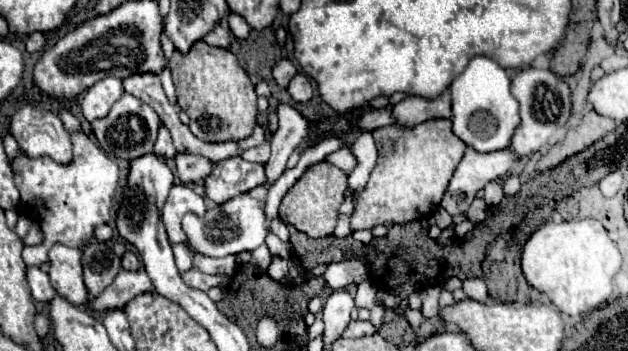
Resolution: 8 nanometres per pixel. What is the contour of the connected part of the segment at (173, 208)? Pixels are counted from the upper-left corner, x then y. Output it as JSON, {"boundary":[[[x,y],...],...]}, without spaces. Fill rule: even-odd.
{"boundary":[[[174,184],[172,190],[170,190],[170,196],[164,204],[164,210],[162,210],[162,218],[164,218],[164,226],[166,226],[166,232],[168,232],[170,244],[186,242],[184,232],[180,228],[180,220],[186,212],[204,214],[206,212],[206,202],[200,194],[196,194],[192,190],[192,186]]]}

